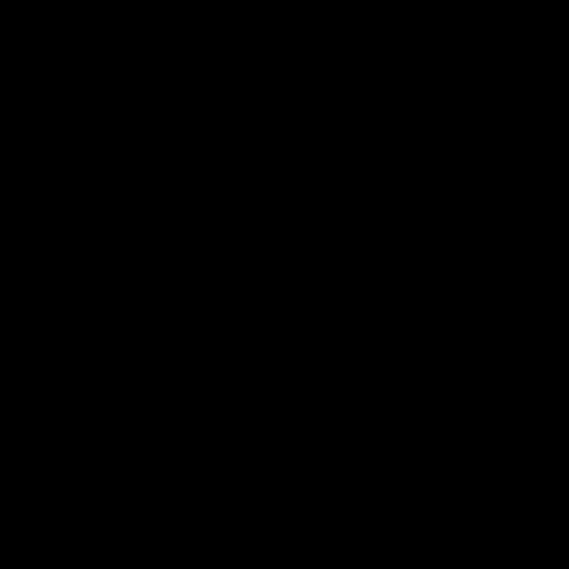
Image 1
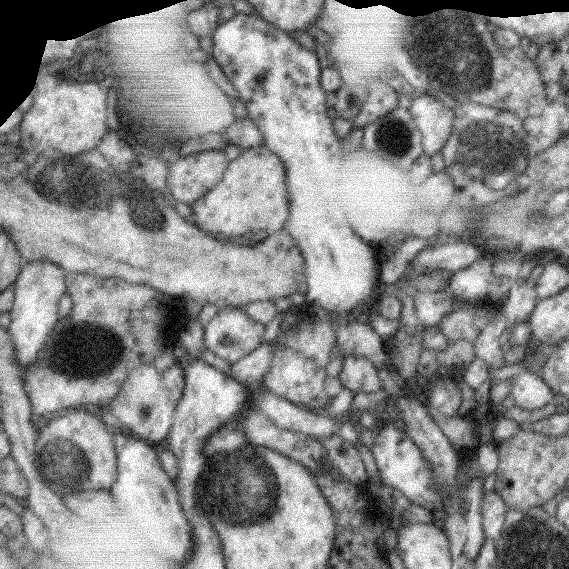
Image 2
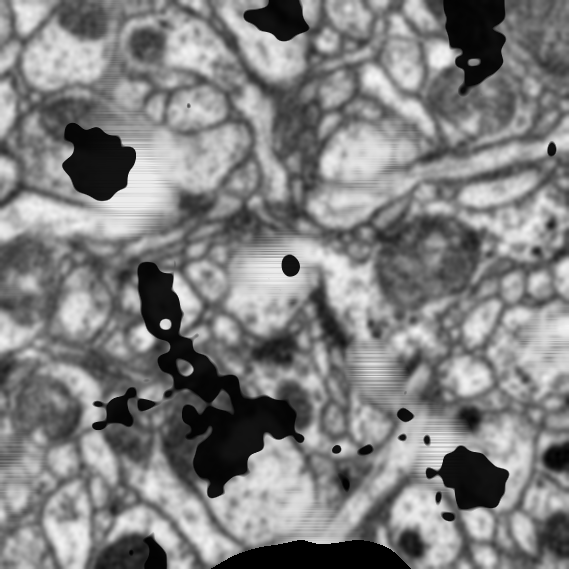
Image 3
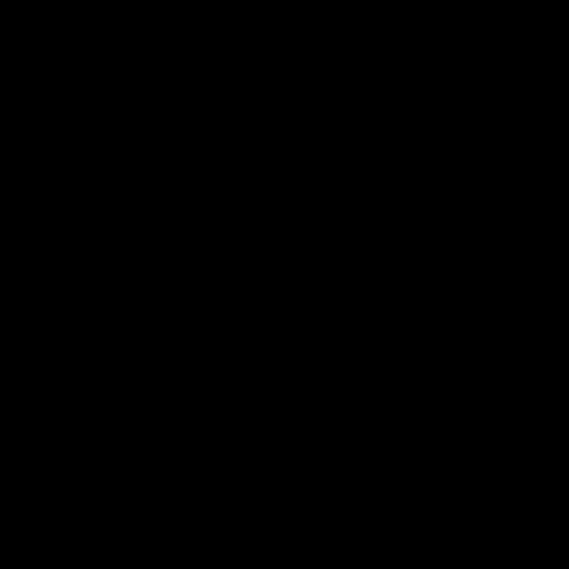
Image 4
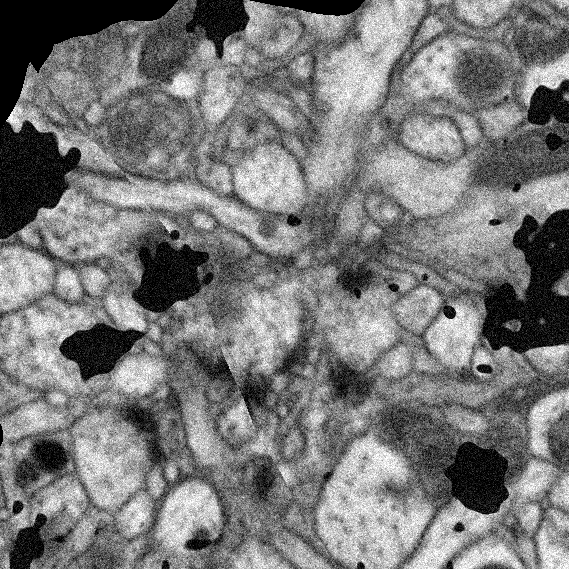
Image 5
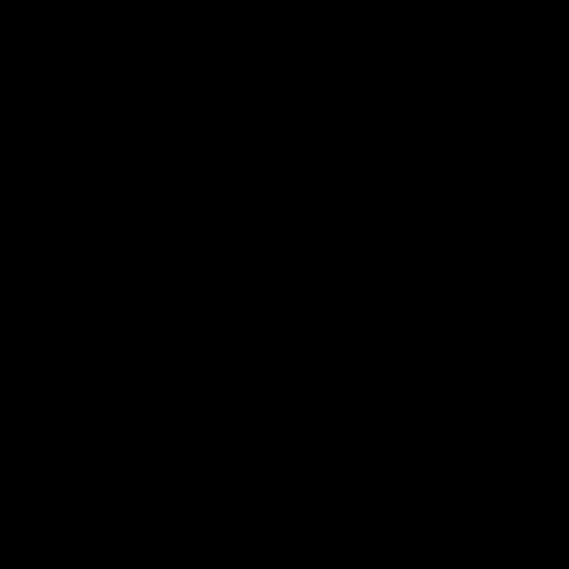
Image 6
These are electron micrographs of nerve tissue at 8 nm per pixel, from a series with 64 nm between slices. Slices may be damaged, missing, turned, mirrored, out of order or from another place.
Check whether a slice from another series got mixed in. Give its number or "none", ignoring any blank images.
none

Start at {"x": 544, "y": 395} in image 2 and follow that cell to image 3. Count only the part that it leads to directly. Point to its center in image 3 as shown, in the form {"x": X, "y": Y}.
{"x": 466, "y": 377}

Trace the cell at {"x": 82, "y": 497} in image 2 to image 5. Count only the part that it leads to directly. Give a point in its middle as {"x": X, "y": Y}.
{"x": 532, "y": 483}

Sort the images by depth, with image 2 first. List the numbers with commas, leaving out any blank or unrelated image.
2, 5, 3

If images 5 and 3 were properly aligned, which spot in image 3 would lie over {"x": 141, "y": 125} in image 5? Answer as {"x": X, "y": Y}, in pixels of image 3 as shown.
{"x": 485, "y": 96}

